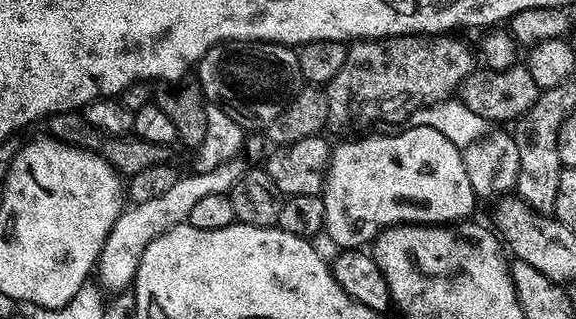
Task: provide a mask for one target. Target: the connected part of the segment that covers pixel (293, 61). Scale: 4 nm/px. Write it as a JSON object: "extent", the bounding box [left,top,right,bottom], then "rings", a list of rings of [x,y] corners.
{"extent":[197,39,304,129],"rings":[[[228,39],[226,43],[213,45],[197,64],[197,78],[203,97],[208,103],[223,108],[237,125],[245,129],[261,127],[267,129],[273,120],[293,101],[304,82],[298,54],[288,44],[266,43],[263,39]]]}

